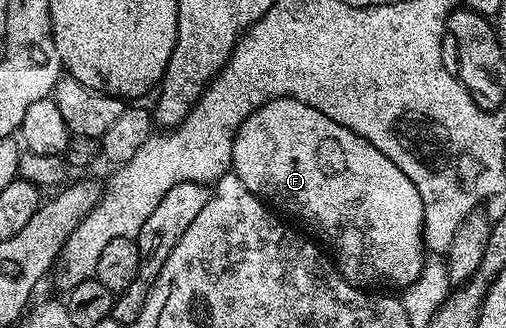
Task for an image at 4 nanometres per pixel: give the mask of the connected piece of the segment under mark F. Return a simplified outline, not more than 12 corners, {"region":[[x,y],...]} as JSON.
{"region":[[298,99],[252,111],[232,174],[362,289],[404,289],[423,197]]}

